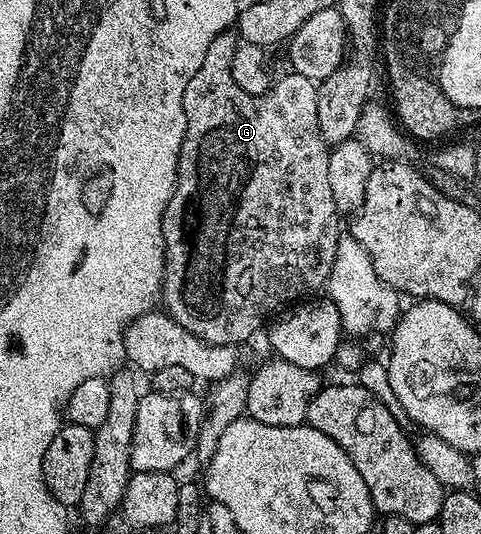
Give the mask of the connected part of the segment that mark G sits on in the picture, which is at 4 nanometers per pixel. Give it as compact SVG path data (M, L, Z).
M232 30L217 35L215 41L211 41L211 49L207 49L207 57L203 59L203 65L199 65L199 73L195 73L195 77L187 81L187 89L183 93L185 136L177 162L177 184L171 201L167 201L167 209L161 222L165 238L165 276L161 282L160 298L163 300L164 310L176 323L183 325L187 333L195 333L195 337L208 343L228 347L241 345L244 339L251 338L261 326L264 328L265 318L272 311L280 312L282 310L280 307L284 303L292 304L294 301L304 300L320 292L326 286L332 263L337 255L337 243L343 236L342 216L337 210L335 197L331 193L331 181L327 178L330 148L319 133L318 84L302 75L288 73L289 75L283 76L278 83L276 80L267 93L262 95L243 93L243 89L235 85L235 77L231 77L231 61L235 57L237 46L239 46L239 39Z

